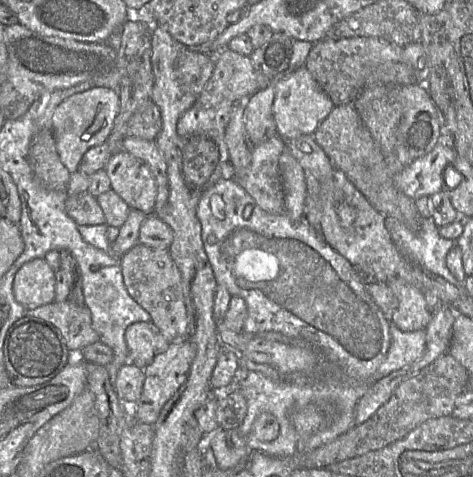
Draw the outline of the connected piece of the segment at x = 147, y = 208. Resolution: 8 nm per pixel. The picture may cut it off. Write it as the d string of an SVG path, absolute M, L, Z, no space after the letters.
M121 149L112 154L105 171L110 179L111 189L130 209L138 209L146 215L153 214L157 185L143 161Z

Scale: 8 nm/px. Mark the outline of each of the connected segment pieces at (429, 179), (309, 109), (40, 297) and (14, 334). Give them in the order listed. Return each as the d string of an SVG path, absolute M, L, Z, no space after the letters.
M440 136L431 152L404 166L395 177L395 186L412 200L442 191L442 173L456 155L452 141Z
M306 67L279 77L274 82L275 96L272 106L277 134L284 140L300 135L313 135L320 123L334 108L334 103Z
M35 259L21 267L13 281L17 303L34 309L55 300L55 274L44 259Z
M23 317L8 330L3 353L3 366L11 384L31 387L54 378L68 363L69 350L61 332L55 326L39 318Z

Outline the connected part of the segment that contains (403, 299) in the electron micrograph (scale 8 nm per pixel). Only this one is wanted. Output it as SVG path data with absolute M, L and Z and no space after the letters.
M401 278L390 279L387 285L398 301L391 321L404 332L425 329L432 310L426 304L423 289Z

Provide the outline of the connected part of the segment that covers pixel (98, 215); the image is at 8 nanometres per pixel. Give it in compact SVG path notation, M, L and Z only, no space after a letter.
M88 191L68 196L65 211L77 226L105 224L105 216L96 197Z

